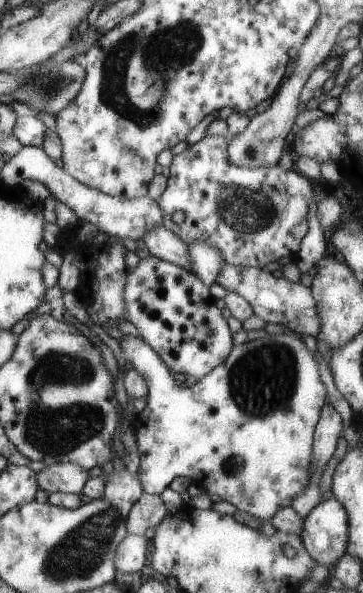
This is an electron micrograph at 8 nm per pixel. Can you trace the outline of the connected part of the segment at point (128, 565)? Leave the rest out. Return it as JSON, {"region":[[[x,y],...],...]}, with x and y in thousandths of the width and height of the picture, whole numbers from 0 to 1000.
{"region":[[[350,899],[320,927],[314,956],[325,971],[388,965],[405,949],[405,926],[410,911],[394,901]]]}

